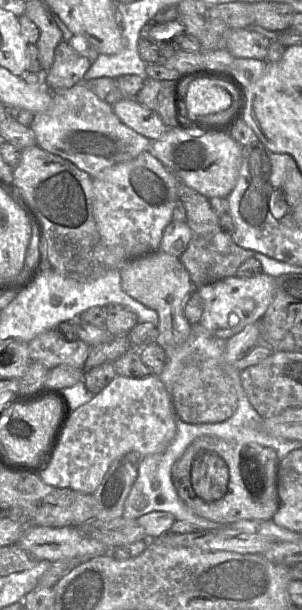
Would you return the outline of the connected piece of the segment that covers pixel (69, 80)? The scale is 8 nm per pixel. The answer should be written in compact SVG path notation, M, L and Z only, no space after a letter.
M62 41L55 50L53 66L48 72L47 85L50 90L66 90L83 81L89 70L89 59Z

